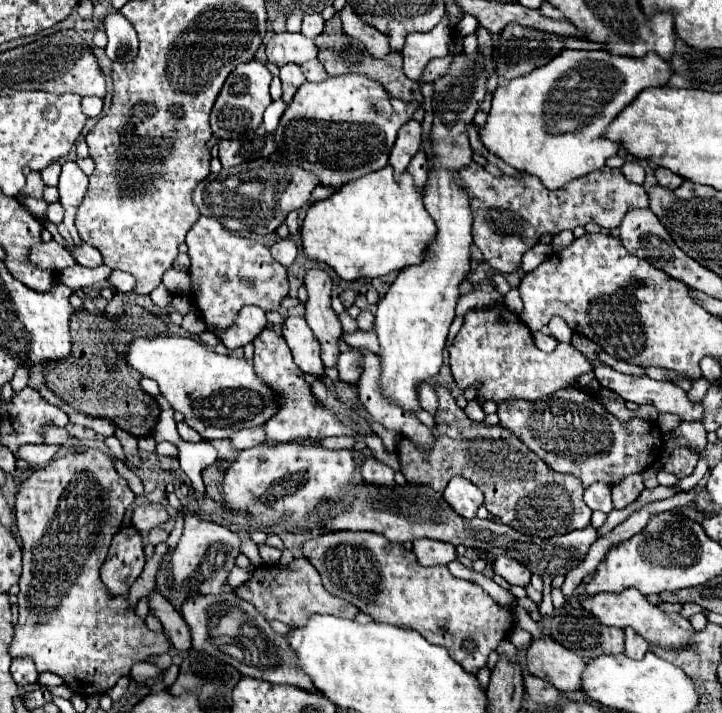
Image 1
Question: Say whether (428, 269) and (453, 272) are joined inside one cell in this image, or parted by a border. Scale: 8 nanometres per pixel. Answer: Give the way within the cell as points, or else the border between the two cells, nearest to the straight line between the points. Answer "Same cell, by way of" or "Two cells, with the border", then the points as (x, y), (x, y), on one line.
Same cell, by way of (441, 274)

